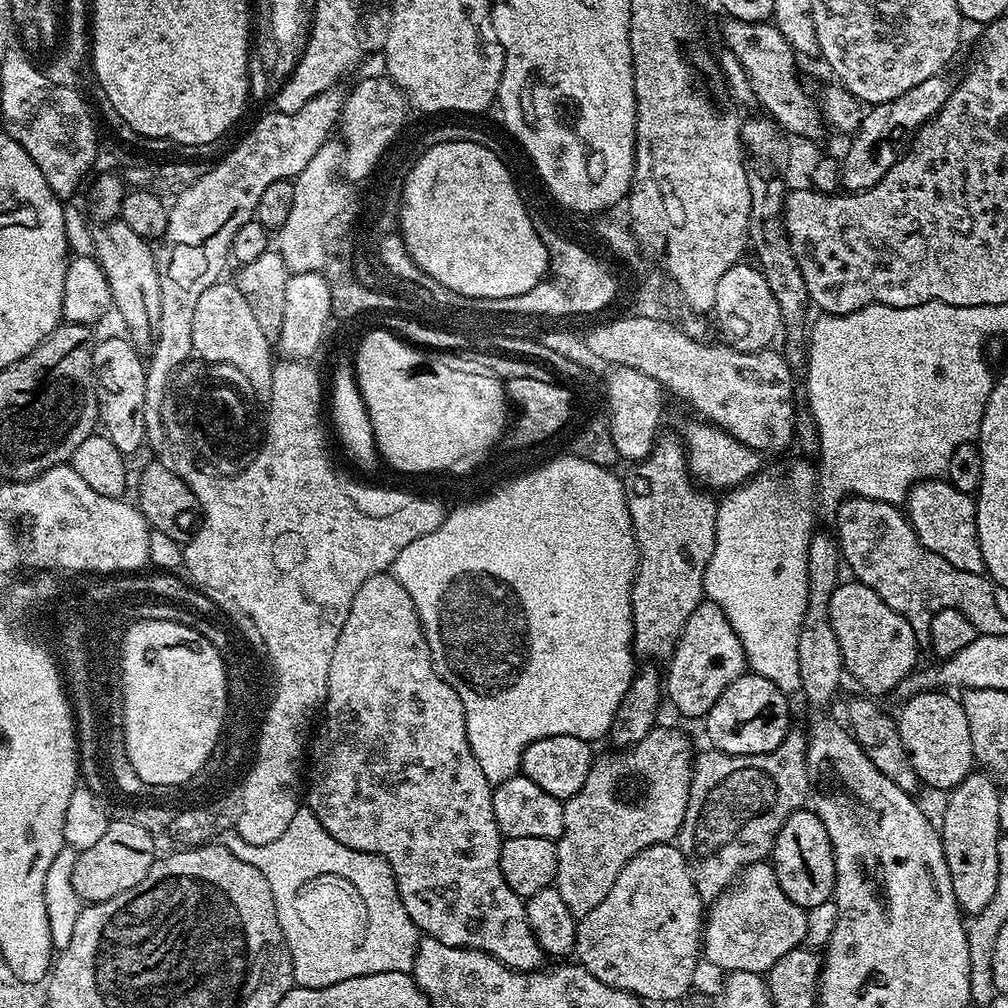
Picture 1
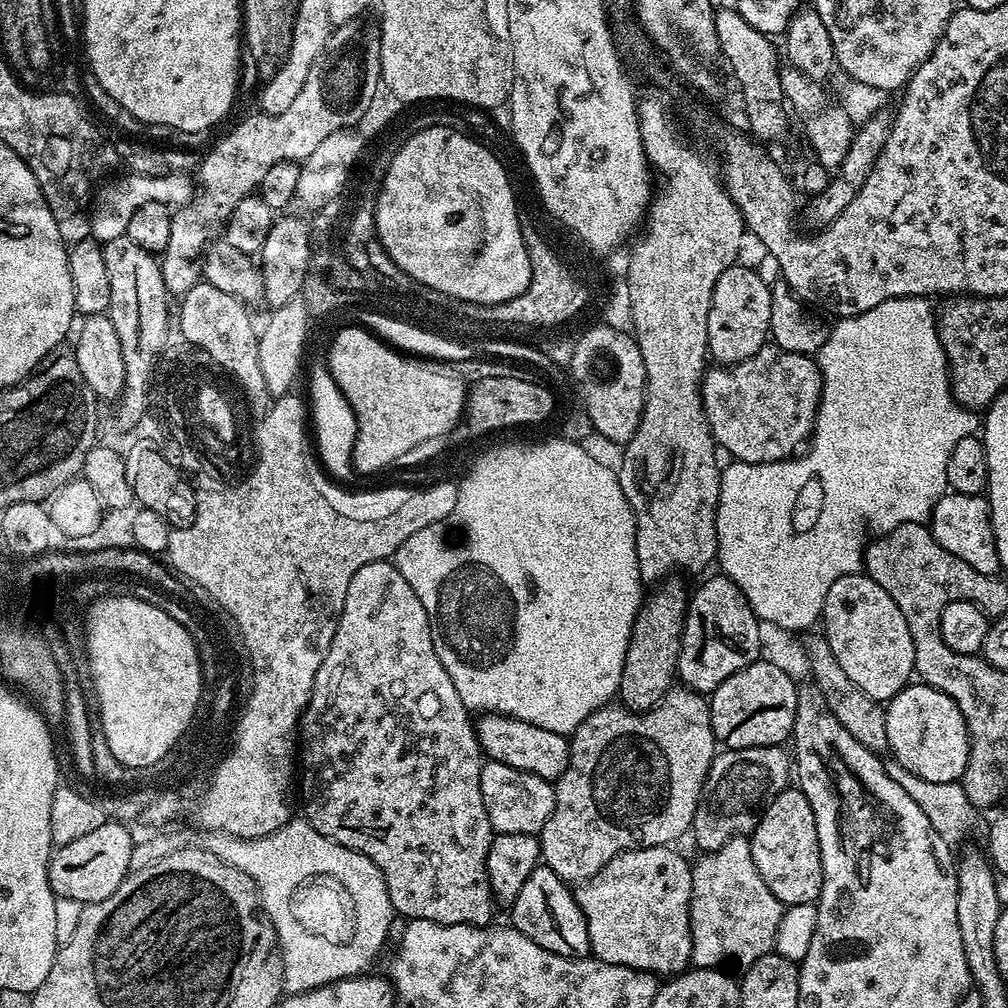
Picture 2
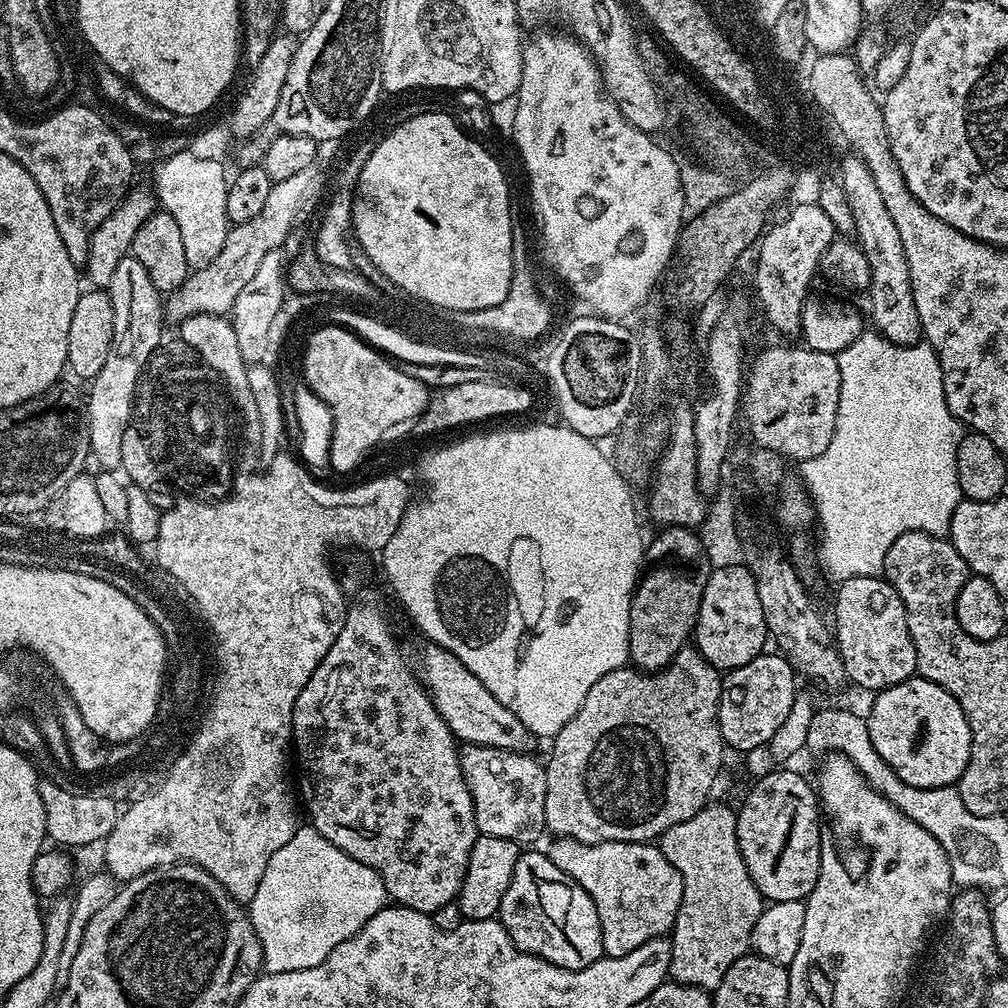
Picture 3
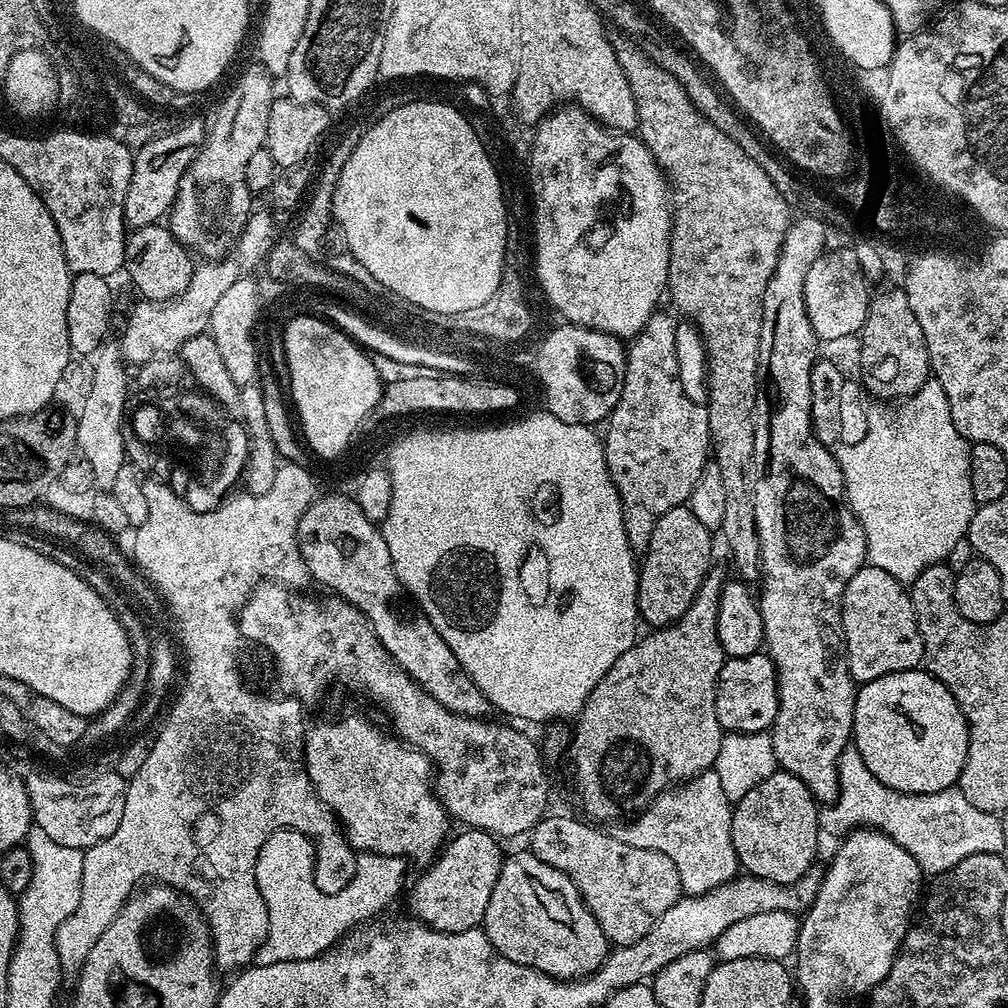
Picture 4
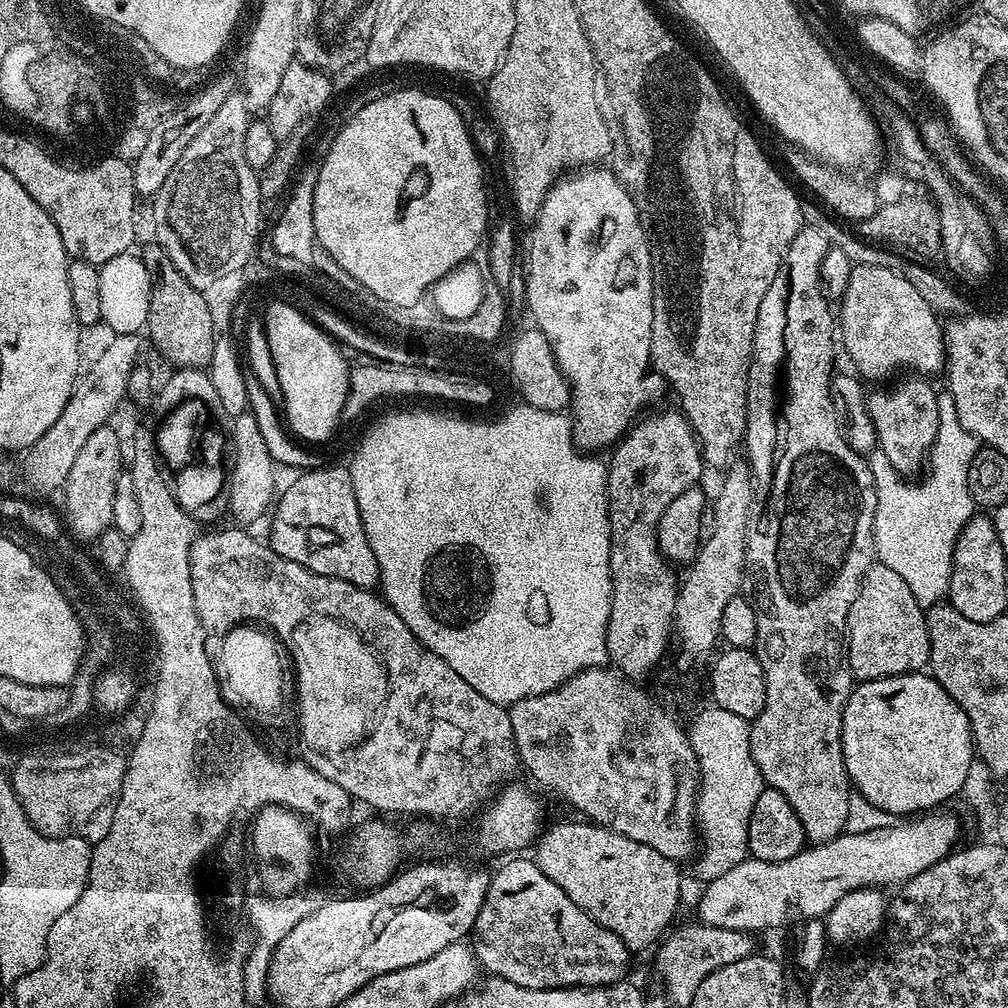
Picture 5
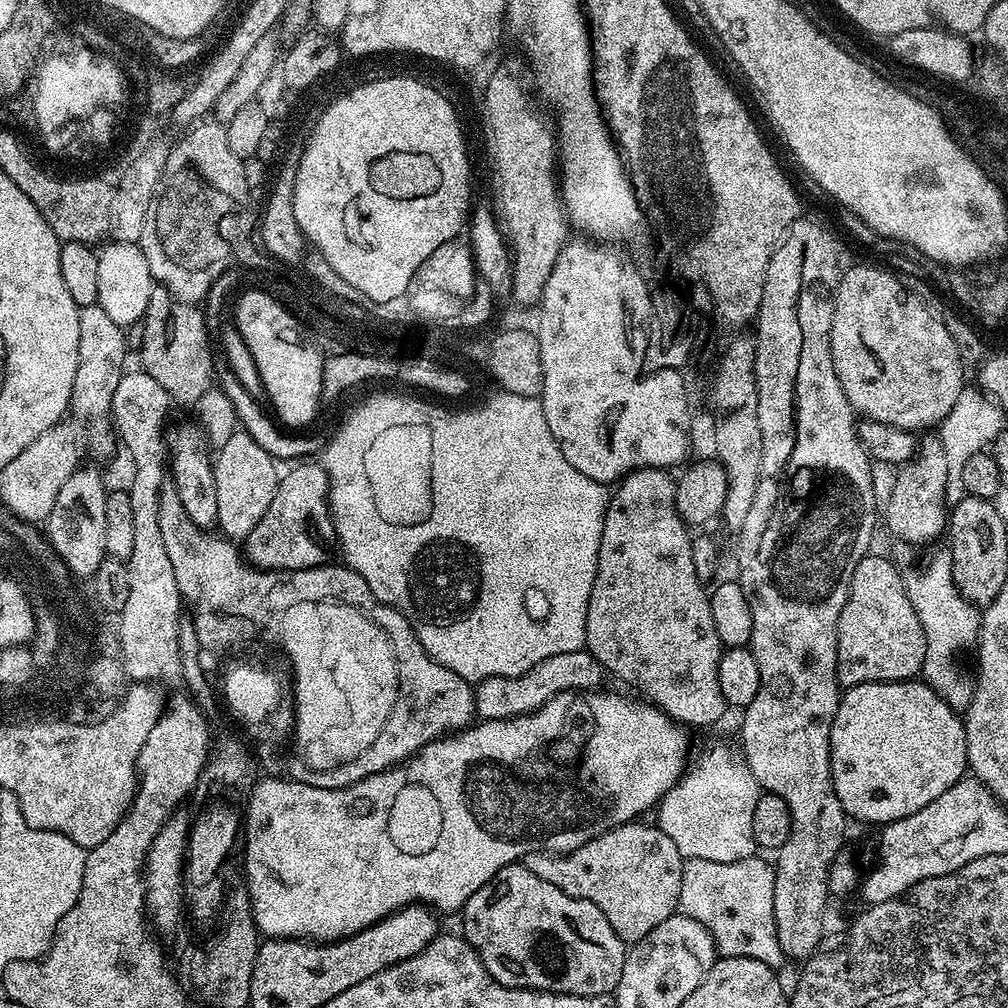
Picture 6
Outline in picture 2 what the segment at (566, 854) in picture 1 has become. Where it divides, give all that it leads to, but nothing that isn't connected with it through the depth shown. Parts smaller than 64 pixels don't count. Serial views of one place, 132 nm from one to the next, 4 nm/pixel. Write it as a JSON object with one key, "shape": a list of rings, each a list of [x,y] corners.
{"shape":[[[672,687],[649,712],[612,707],[592,712],[571,733],[568,765],[554,784],[554,810],[538,834],[543,863],[569,886],[585,884],[601,872],[610,858],[630,848],[675,845],[675,840],[692,827],[708,771],[718,751],[709,701],[691,688]]]}

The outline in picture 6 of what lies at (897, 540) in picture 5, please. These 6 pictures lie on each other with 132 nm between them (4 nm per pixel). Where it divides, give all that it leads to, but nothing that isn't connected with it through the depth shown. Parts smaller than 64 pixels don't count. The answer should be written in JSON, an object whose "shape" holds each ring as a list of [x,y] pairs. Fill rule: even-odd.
{"shape":[[[965,386],[961,391],[961,396],[954,403],[954,408],[946,414],[942,423],[942,429],[944,429],[942,439],[946,450],[946,466],[948,467],[946,494],[949,505],[957,504],[966,494],[962,486],[962,466],[966,466],[966,461],[974,454],[985,451],[994,444],[1006,429],[1004,420],[1006,420],[1006,413],[1001,410],[999,404],[985,396],[976,386]],[[947,550],[936,552],[921,568],[912,568],[903,573],[904,589],[910,598],[910,606],[918,614],[918,622],[922,622],[922,630],[926,634],[926,658],[922,679],[942,699],[957,710],[967,709],[972,700],[973,685],[960,677],[960,668],[956,665],[956,655],[963,648],[977,643],[980,635],[981,609],[972,604],[958,590],[952,573],[952,554]]]}

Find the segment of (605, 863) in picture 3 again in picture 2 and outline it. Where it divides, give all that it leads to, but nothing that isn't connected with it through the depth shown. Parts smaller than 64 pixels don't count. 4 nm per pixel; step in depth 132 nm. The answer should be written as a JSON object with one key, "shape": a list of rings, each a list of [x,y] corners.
{"shape":[[[672,846],[630,848],[620,852],[594,878],[575,889],[574,895],[590,934],[591,955],[597,960],[651,972],[657,978],[671,978],[692,964],[690,902],[692,901],[692,864],[684,861]]]}

